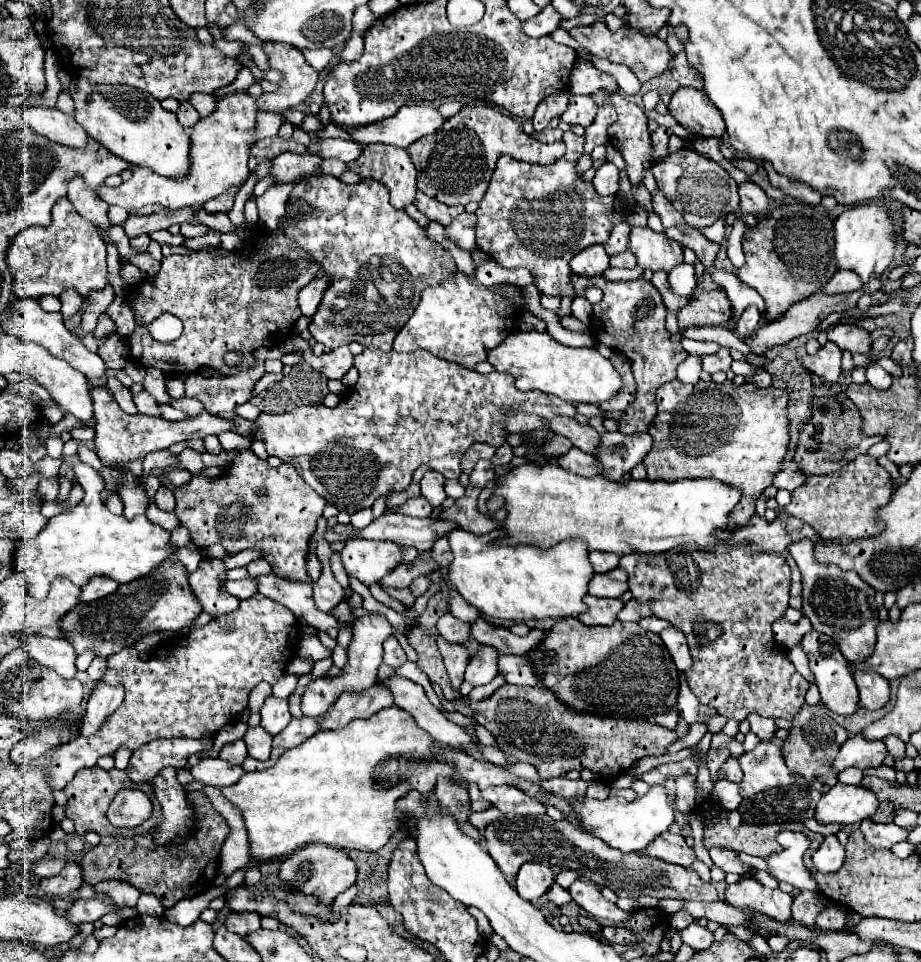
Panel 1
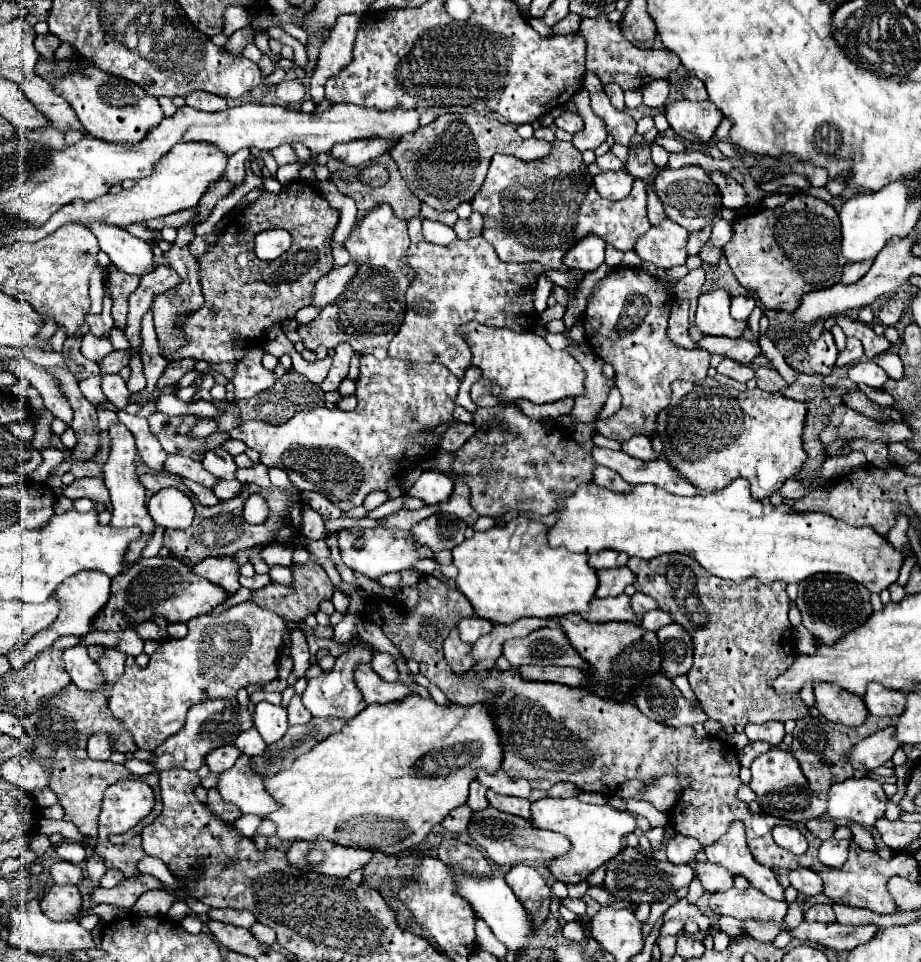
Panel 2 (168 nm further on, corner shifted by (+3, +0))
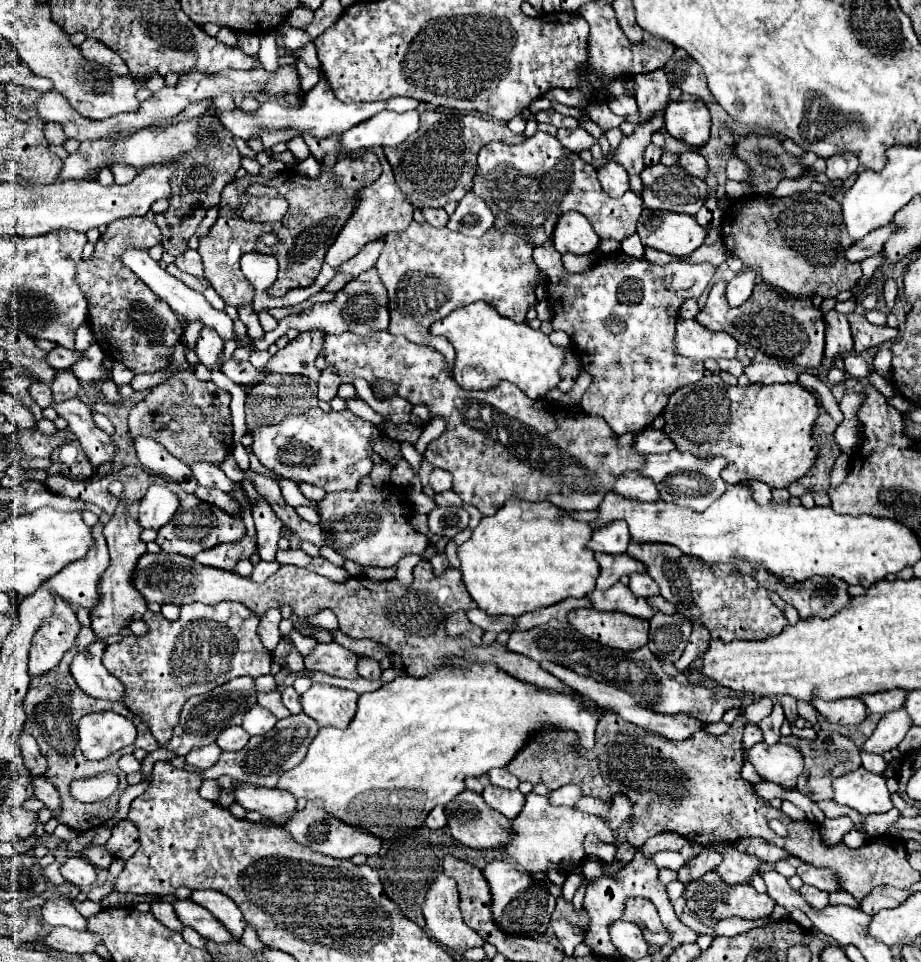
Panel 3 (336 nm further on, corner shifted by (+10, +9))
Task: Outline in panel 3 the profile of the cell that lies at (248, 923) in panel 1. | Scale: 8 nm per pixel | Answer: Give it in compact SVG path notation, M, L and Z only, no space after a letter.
M198 890L198 892L192 892L192 900L204 906L206 910L210 910L232 932L234 938L242 936L246 922L242 918L240 908L232 900L228 900L228 896L216 890Z

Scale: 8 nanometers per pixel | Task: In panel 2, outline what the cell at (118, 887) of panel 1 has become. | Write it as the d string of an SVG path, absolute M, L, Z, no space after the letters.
M109 869L103 877L101 877L101 887L115 887L119 885L119 881L123 881L123 873L115 871L115 869Z

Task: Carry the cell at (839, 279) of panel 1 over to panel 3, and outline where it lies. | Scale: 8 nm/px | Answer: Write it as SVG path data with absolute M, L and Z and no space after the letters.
M888 224L888 226L884 226L884 228L878 228L878 230L872 232L872 234L868 234L866 238L854 242L854 244L844 252L844 258L846 258L848 262L862 262L864 258L874 256L876 252L882 250L882 244L884 244L886 238L890 236L892 228L894 228L894 226Z

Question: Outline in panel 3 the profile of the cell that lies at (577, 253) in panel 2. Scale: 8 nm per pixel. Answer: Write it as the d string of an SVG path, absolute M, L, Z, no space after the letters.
M566 212L564 216L560 216L554 228L552 242L560 254L590 254L598 248L600 238L586 216L582 216L580 212Z

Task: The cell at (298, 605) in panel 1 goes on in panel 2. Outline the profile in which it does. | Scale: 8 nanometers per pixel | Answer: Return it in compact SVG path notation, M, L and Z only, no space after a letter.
M271 567L269 575L271 575L273 583L283 583L283 585L291 583L291 569L289 567Z

